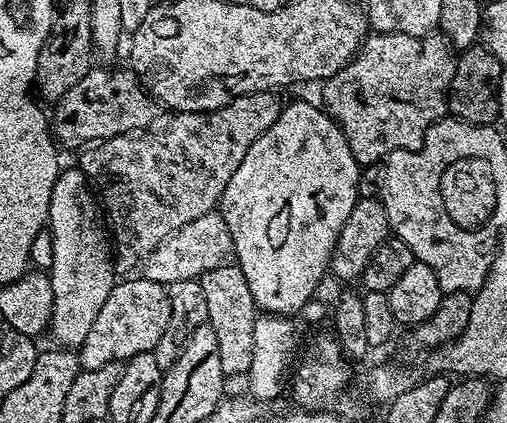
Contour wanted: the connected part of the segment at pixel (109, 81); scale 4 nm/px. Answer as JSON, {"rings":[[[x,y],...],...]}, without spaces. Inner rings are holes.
{"rings":[[[89,69],[80,78],[78,85],[69,89],[54,104],[54,111],[56,111],[54,135],[61,144],[64,142],[76,147],[79,143],[89,145],[114,135],[139,133],[153,126],[152,118],[155,117],[156,110],[158,110],[156,100],[149,96],[130,69],[124,69],[124,71]],[[88,91],[97,91],[100,95],[91,95]]]}

